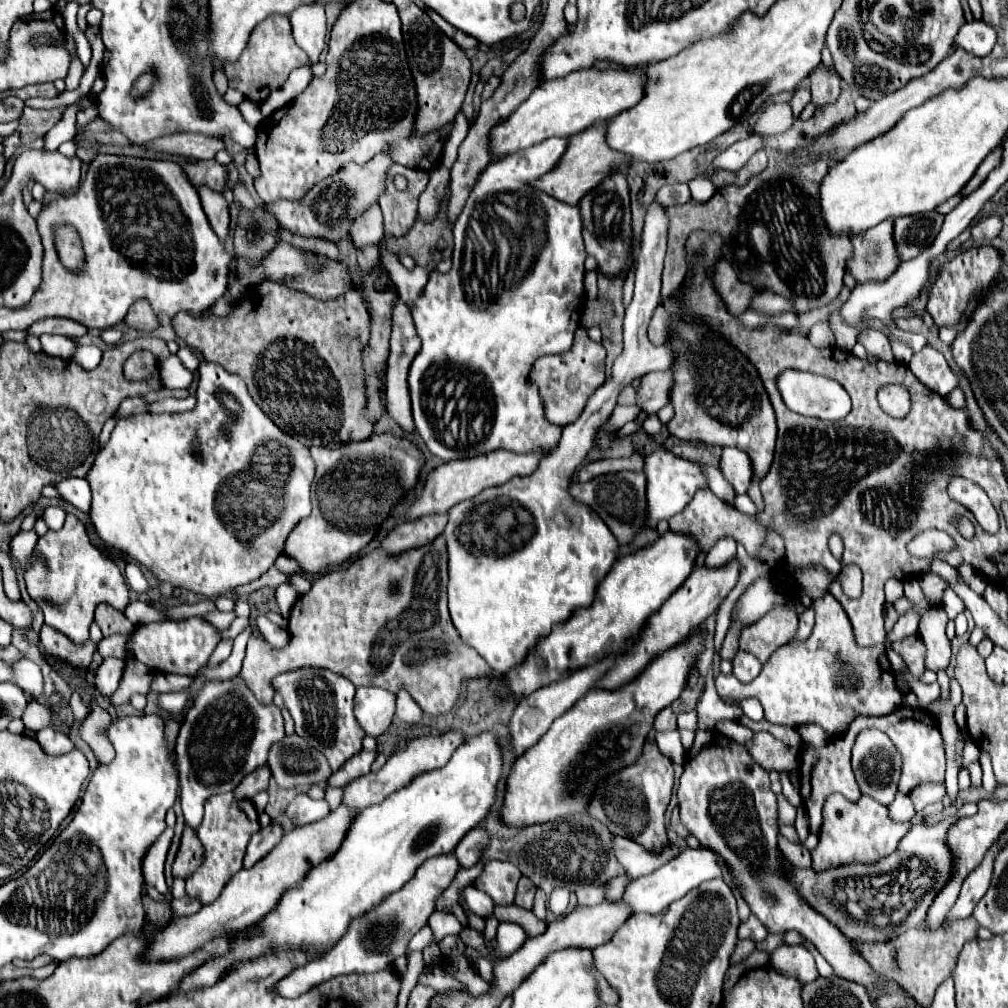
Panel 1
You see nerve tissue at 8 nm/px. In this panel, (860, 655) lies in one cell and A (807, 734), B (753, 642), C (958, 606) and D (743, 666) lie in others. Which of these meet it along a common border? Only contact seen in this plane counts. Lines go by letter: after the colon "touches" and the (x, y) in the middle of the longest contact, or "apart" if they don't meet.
A: touches (818, 725)
B: touches (778, 648)
C: apart
D: touches (747, 683)

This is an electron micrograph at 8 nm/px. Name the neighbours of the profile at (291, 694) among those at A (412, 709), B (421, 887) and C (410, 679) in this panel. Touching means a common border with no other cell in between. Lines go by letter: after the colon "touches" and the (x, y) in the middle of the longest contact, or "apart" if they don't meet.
A: apart
B: apart
C: touches (315, 668)

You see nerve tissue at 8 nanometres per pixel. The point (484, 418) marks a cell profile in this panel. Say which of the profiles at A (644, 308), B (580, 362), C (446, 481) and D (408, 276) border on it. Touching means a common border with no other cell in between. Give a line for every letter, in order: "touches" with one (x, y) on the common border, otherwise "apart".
A: touches (558, 440)
B: touches (537, 387)
C: touches (497, 449)
D: touches (422, 289)

